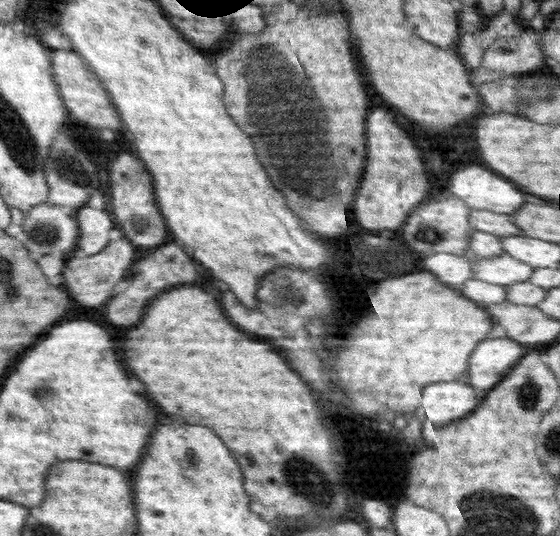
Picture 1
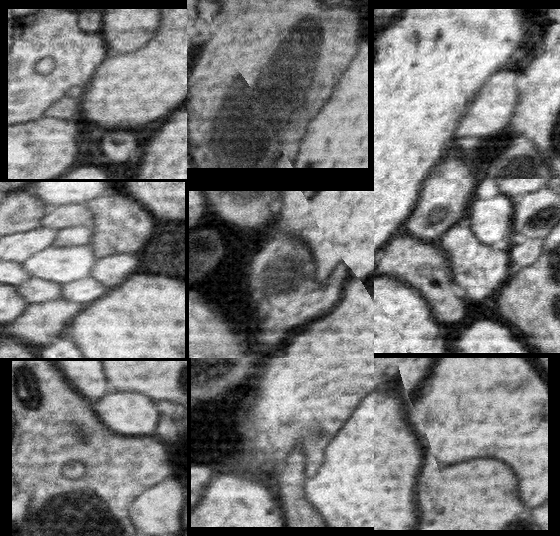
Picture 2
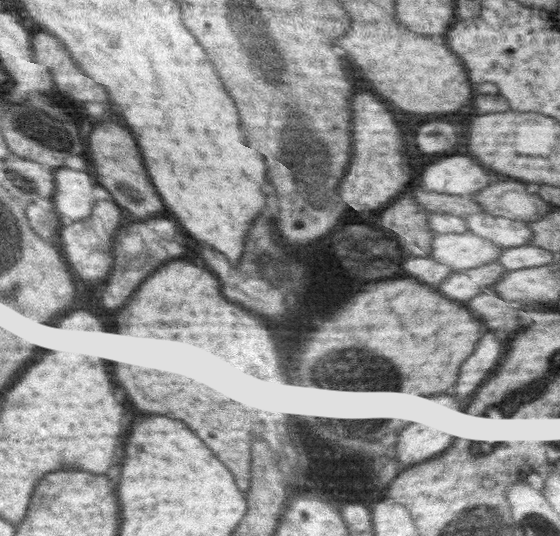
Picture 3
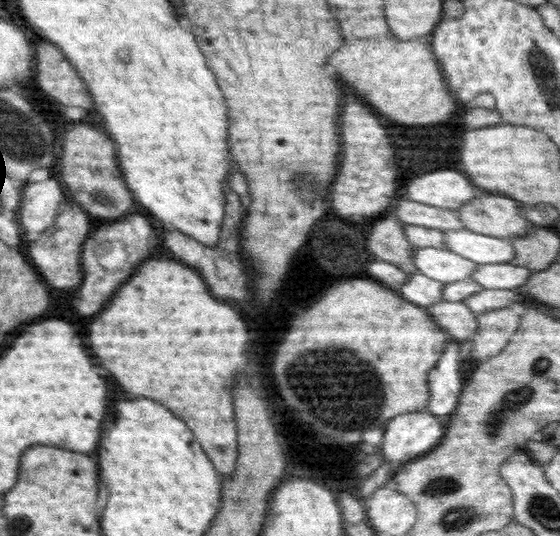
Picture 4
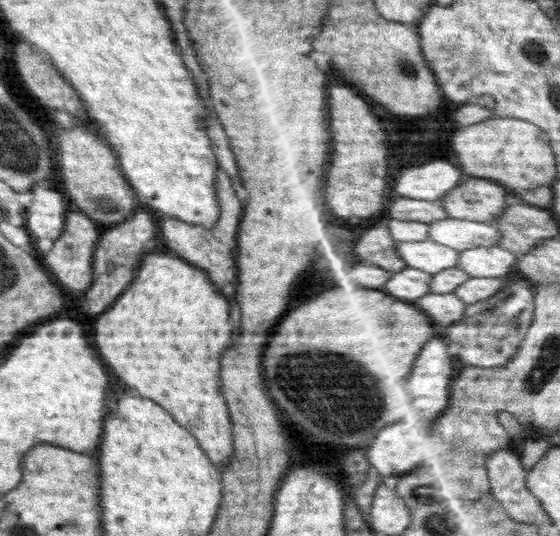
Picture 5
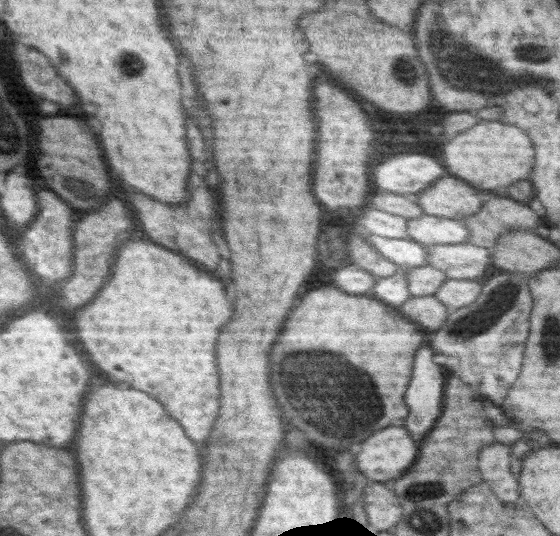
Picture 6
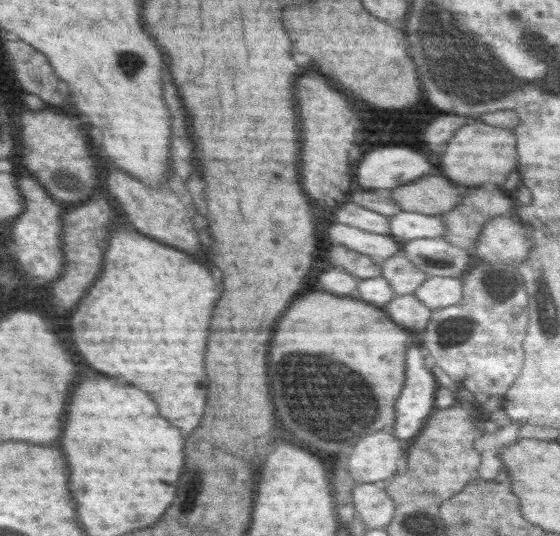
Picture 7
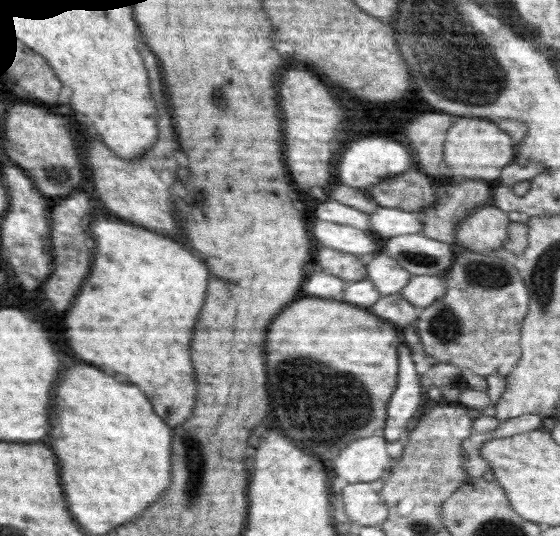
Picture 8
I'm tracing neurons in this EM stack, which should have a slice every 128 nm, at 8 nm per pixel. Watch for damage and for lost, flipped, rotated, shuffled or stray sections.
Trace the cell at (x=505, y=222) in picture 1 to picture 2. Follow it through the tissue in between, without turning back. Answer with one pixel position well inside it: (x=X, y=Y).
(x=65, y=216)

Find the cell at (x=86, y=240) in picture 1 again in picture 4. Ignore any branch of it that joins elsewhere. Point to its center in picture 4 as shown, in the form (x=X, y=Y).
(x=40, y=203)

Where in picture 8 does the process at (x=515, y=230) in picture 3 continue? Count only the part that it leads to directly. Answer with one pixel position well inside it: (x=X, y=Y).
(x=385, y=223)

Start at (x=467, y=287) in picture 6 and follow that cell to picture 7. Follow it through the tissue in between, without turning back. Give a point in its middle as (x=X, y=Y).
(x=435, y=293)

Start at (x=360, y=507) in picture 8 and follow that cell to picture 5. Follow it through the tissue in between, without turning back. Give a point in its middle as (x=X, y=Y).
(x=389, y=516)

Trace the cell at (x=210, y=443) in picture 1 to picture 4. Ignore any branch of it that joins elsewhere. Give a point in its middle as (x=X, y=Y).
(x=162, y=489)

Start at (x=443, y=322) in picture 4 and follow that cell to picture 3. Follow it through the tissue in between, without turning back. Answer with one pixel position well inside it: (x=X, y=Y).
(x=499, y=311)

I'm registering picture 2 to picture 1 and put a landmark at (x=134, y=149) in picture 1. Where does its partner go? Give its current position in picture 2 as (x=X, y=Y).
(x=434, y=157)

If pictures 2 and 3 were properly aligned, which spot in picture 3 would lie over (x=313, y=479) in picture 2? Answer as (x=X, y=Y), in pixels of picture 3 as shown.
(x=247, y=507)

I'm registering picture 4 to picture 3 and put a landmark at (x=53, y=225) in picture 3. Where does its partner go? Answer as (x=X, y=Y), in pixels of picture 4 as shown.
(x=30, y=242)

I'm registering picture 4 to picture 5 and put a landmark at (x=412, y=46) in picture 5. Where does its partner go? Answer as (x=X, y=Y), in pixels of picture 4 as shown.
(x=416, y=57)

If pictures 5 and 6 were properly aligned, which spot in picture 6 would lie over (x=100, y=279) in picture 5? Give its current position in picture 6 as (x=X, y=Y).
(x=89, y=271)

